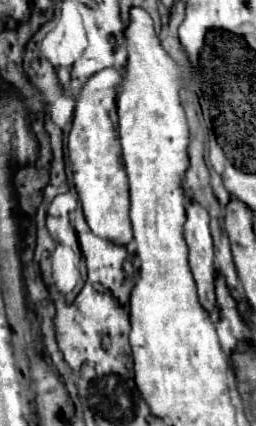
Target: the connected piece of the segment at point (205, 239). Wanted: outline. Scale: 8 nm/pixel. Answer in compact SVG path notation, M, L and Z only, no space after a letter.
M190 204L184 224L184 238L190 248L190 268L198 286L198 298L206 312L216 312L214 294L214 250L210 236L210 216L200 204Z

